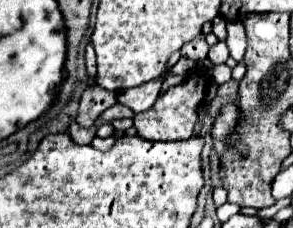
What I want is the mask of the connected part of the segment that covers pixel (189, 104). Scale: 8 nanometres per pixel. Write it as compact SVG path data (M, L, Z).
M189 75L183 85L169 87L165 93L159 95L159 99L153 103L151 109L137 113L133 117L133 127L137 129L139 137L147 141L183 141L193 137L193 127L197 123L197 107L205 99L205 89L207 89L207 77L205 75Z

